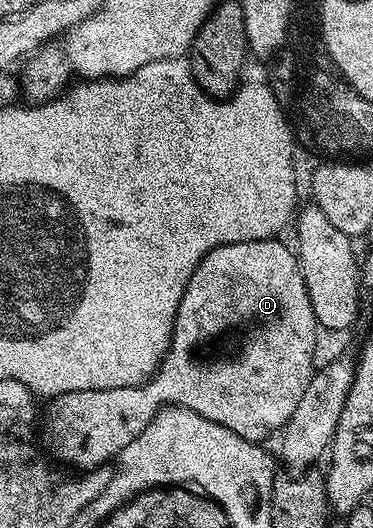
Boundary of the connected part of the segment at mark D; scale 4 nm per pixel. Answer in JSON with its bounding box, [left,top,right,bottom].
[42,239,318,471]

